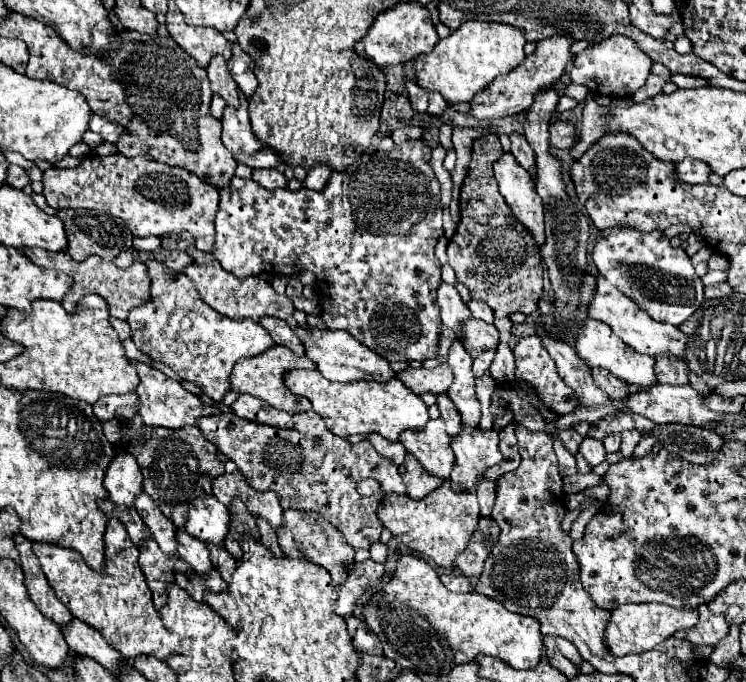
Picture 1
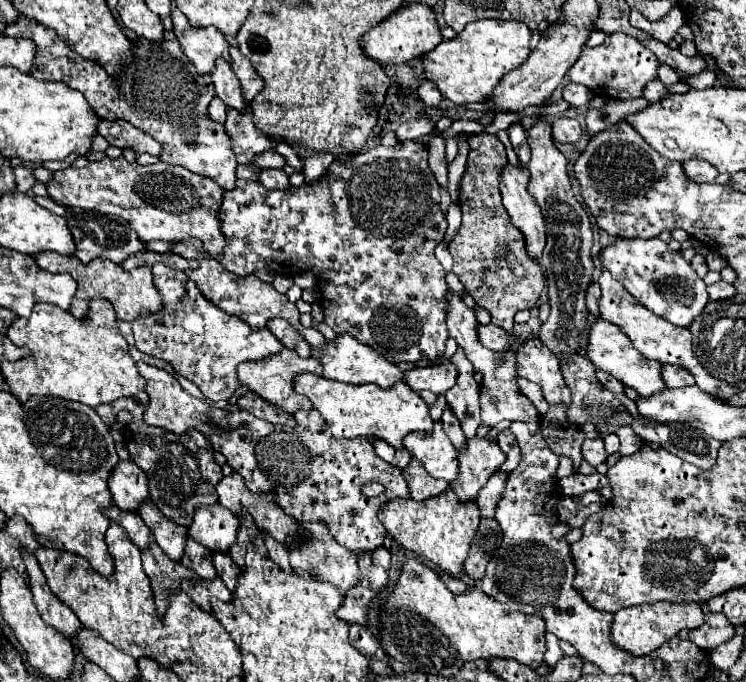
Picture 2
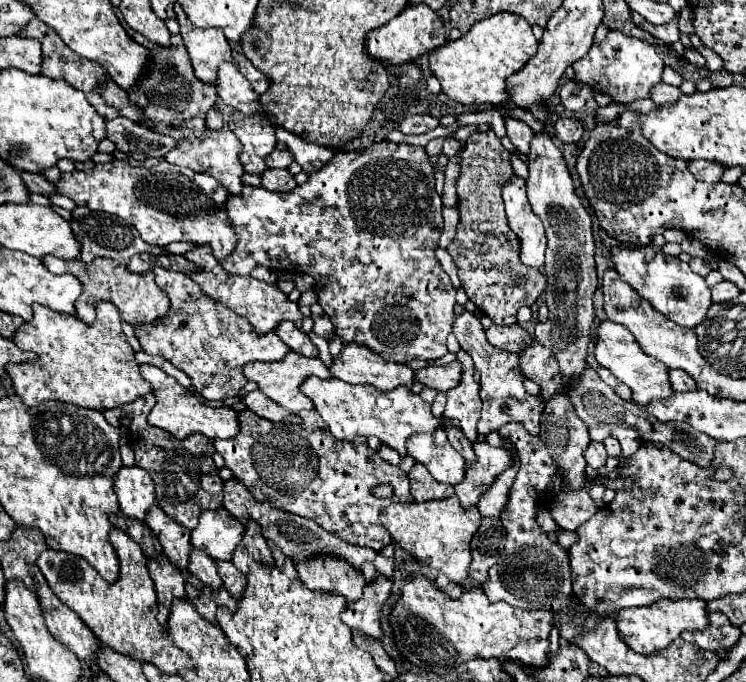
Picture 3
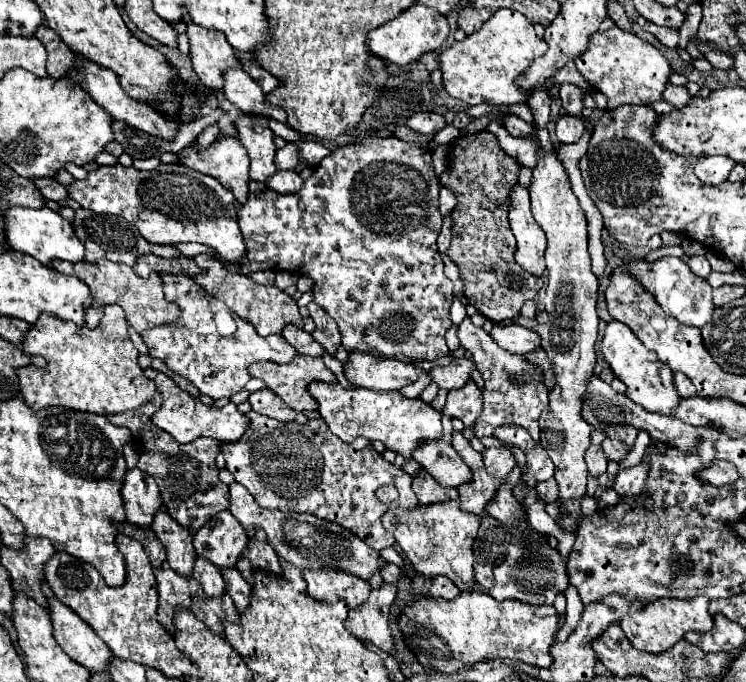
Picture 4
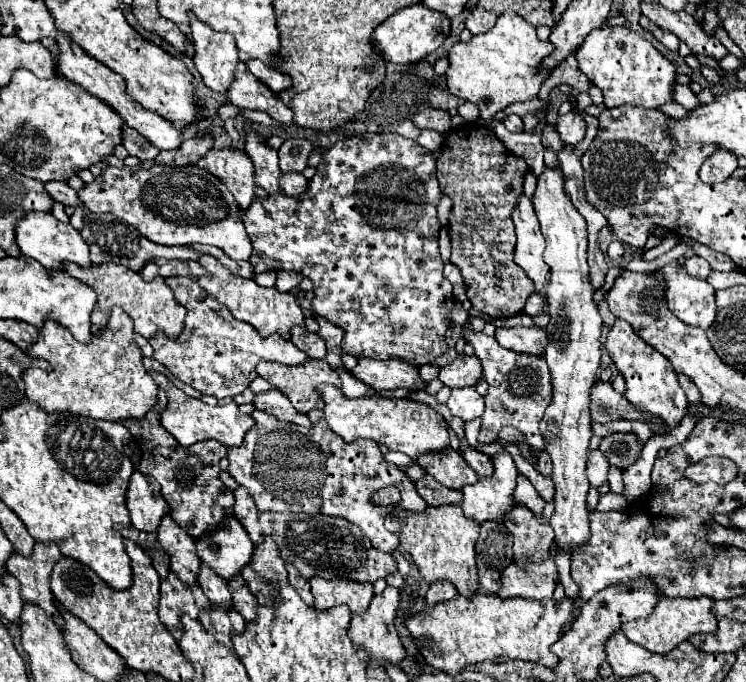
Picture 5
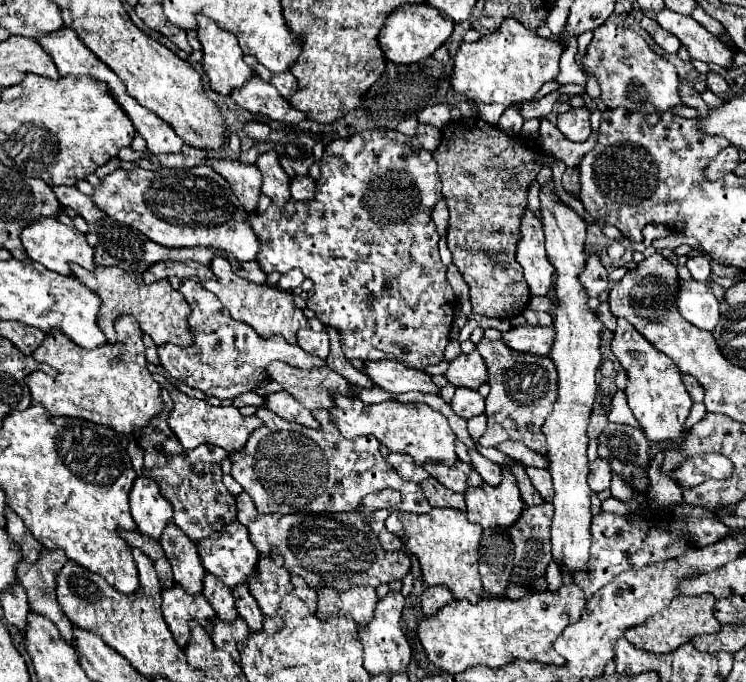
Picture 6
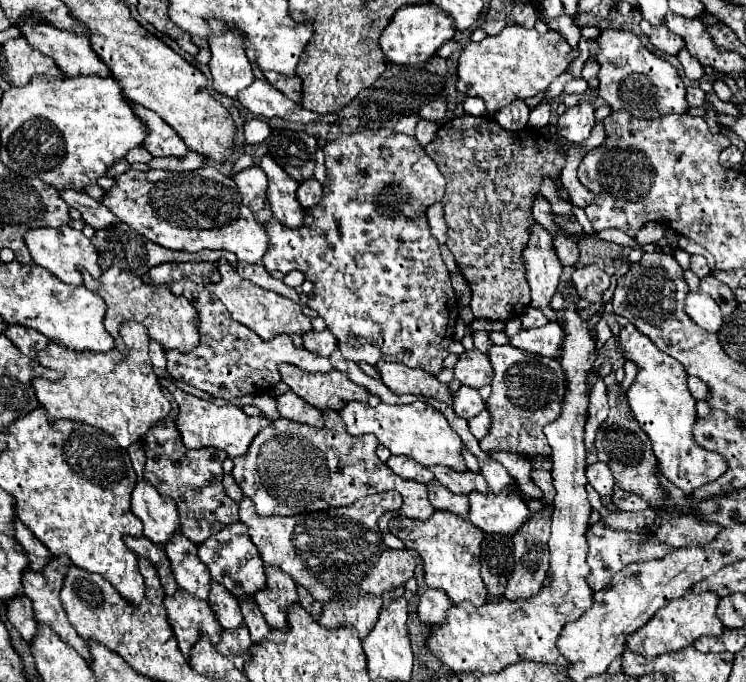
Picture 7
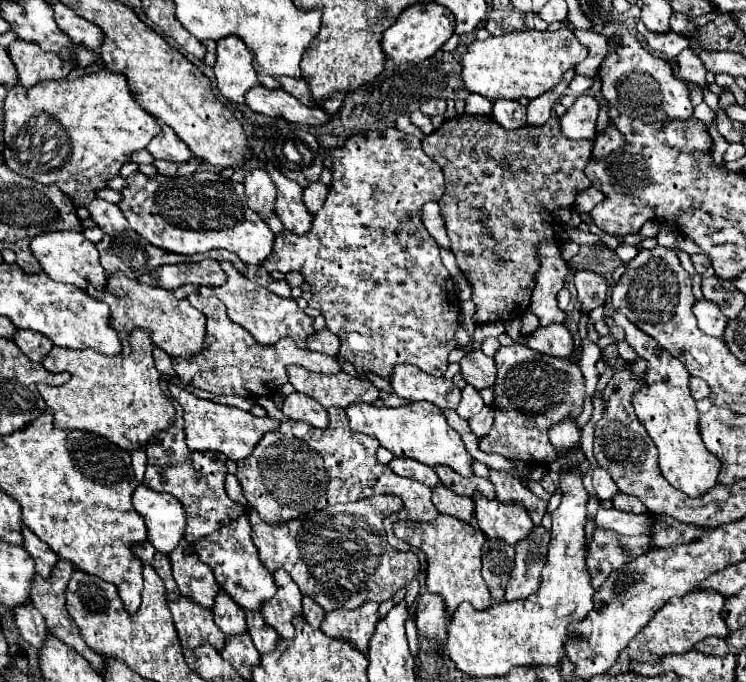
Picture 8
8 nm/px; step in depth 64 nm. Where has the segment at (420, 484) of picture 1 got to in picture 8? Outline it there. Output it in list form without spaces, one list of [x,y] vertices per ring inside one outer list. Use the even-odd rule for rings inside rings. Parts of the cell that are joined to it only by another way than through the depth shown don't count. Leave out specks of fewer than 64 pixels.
[[[438,486],[436,490],[432,490],[432,502],[440,514],[448,514],[462,522],[474,524],[474,500],[472,498],[458,496],[450,492],[446,486]]]

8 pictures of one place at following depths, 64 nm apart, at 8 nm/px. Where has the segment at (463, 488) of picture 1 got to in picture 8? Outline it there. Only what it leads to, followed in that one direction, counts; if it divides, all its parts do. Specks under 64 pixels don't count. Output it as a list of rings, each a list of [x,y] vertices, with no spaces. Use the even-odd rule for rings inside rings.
[[[474,494],[474,504],[478,528],[488,538],[498,538],[510,546],[516,546],[534,530],[530,516],[518,504],[502,504],[498,500],[488,500],[482,494]]]

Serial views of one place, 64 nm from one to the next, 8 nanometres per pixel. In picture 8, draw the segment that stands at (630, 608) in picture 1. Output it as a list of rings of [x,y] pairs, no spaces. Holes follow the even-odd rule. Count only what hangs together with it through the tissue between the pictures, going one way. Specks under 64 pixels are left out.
[[[692,590],[690,594],[686,594],[682,598],[672,598],[630,640],[630,644],[628,644],[630,660],[656,664],[662,656],[684,654],[684,652],[692,650],[700,640],[704,640],[708,636],[726,638],[728,636],[728,626],[726,626],[726,622],[722,618],[724,604],[726,604],[726,598],[722,598],[722,594],[718,594],[714,590]]]

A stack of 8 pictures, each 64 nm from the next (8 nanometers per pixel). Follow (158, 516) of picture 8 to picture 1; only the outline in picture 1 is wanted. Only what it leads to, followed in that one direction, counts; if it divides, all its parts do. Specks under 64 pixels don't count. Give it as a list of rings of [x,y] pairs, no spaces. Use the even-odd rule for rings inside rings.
[[[118,452],[110,462],[104,478],[110,500],[122,506],[132,506],[134,498],[142,492],[142,472],[138,462],[128,452]]]

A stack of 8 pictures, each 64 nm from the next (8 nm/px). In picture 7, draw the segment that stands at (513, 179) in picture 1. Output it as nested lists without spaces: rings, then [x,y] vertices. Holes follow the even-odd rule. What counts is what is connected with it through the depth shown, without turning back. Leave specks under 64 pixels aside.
[[[536,224],[530,234],[530,242],[524,248],[524,264],[526,264],[526,278],[532,288],[532,302],[530,306],[544,312],[548,322],[558,322],[558,312],[550,308],[550,300],[558,290],[560,274],[564,272],[562,262],[552,248],[552,236]]]

